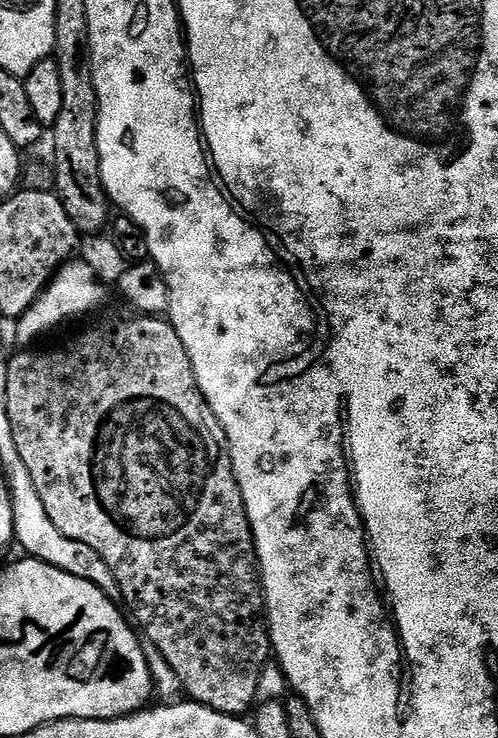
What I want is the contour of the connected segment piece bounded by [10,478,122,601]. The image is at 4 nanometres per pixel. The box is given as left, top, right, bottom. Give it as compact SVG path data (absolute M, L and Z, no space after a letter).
M20 478L16 481L13 479L10 491L14 510L14 530L16 531L14 540L17 545L21 544L28 551L25 553L31 559L41 560L43 564L49 564L66 574L74 574L74 578L82 578L98 586L114 601L122 598L120 587L110 566L106 566L106 562L102 562L102 558L94 554L90 546L82 542L74 542L74 538L66 538L66 534L62 534L62 530L58 530L58 526L50 522L50 514L46 514L46 506L42 506L42 498L38 498L38 490L34 490L34 486L28 479Z

